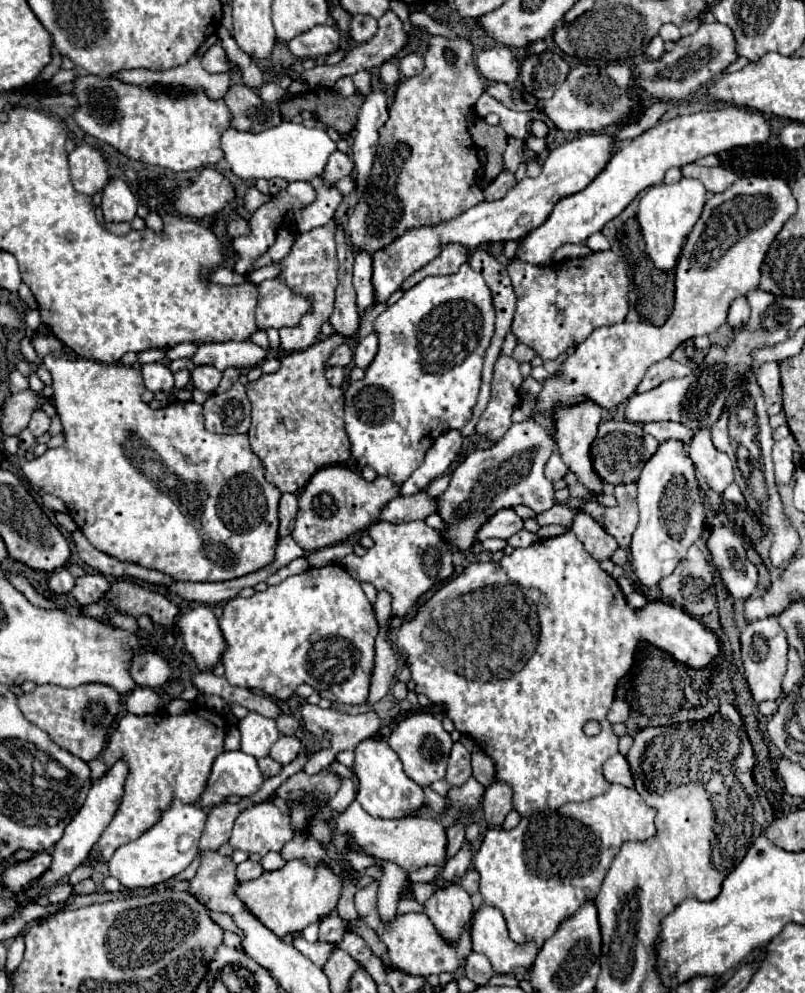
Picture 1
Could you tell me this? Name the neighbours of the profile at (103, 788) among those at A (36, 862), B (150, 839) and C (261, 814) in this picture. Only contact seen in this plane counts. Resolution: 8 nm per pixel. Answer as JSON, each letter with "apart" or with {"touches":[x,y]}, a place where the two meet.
{"A":{"touches":[49,866]},"B":"apart","C":"apart"}

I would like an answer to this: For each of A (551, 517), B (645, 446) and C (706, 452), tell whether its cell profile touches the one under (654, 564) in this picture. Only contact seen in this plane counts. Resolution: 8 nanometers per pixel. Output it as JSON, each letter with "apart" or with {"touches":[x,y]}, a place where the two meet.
{"A":"apart","B":{"touches":[645,462]},"C":{"touches":[692,462]}}

